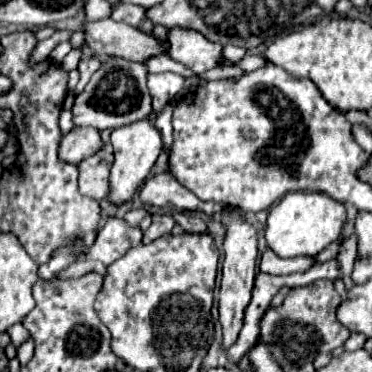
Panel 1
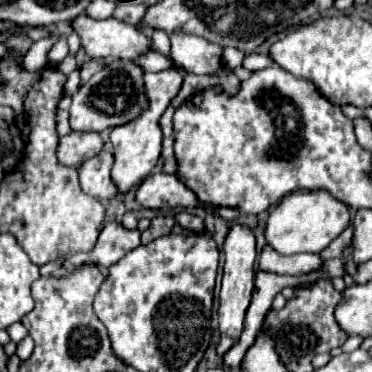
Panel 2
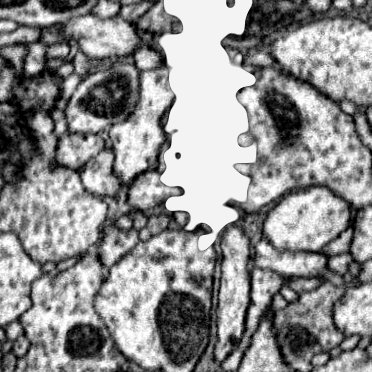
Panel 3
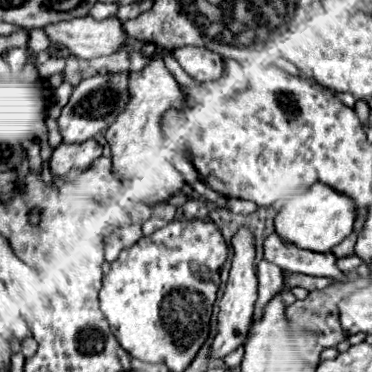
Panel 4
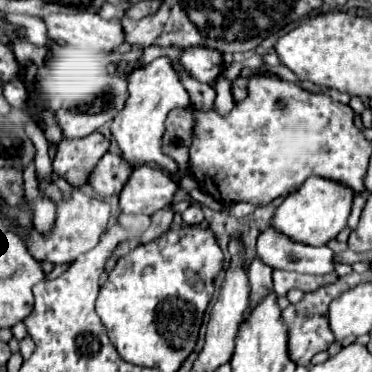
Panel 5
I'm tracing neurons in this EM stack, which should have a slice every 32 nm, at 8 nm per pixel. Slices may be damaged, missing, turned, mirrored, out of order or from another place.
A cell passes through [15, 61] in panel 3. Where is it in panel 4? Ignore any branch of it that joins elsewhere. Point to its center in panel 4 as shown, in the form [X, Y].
[17, 58]

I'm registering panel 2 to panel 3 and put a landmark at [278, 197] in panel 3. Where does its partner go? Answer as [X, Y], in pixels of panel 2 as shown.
[280, 199]

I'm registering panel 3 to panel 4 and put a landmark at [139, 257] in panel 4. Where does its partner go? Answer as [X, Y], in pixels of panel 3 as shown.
[136, 263]

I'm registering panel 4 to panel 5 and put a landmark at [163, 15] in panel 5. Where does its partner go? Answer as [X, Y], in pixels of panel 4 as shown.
[159, 13]

